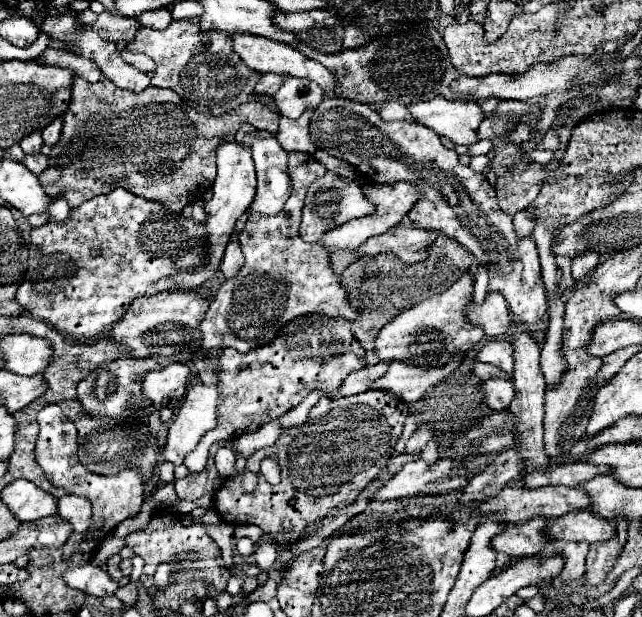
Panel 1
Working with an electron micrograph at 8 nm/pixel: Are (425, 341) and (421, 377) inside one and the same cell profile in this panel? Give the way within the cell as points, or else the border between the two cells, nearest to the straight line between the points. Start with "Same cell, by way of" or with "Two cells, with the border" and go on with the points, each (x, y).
Two cells, with the border (392, 361), (400, 360), (402, 363), (414, 365), (414, 367), (430, 368), (444, 367), (452, 359), (452, 355), (455, 354), (465, 356), (466, 358)

